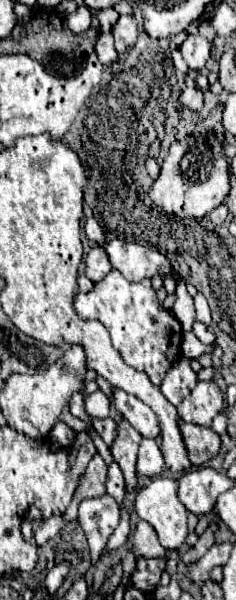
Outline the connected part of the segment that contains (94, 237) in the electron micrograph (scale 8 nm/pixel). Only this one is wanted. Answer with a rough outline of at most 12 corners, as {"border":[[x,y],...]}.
{"border":[[94,217],[86,219],[84,233],[90,241],[104,241]]}

